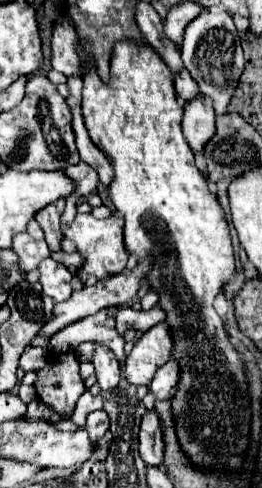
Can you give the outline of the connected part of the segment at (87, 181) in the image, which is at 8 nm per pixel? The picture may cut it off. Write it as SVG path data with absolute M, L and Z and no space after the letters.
M79 162L79 164L75 164L75 166L69 166L69 168L65 168L63 172L65 172L67 178L71 178L71 180L75 182L73 194L69 194L69 196L65 198L65 200L67 200L67 208L65 208L63 216L61 216L61 222L71 222L71 218L75 218L75 214L77 214L77 210L75 210L77 202L95 190L95 186L97 186L97 182L99 182L99 176L97 176L95 170L91 170L91 166L87 166L85 162Z

